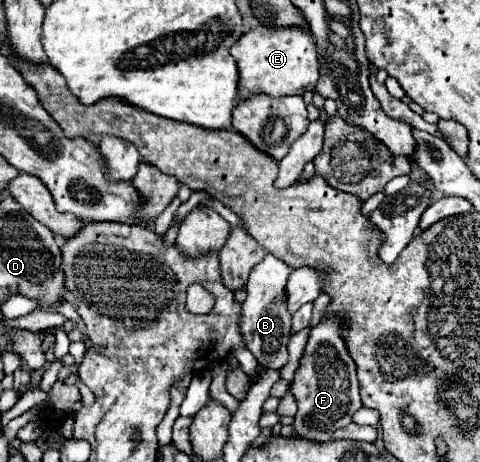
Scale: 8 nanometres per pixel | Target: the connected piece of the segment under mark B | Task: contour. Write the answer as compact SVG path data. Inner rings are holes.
M267 253L261 263L257 263L247 281L247 299L241 311L241 331L249 351L257 357L261 369L279 369L289 361L287 343L291 337L291 313L287 311L287 277L293 269Z

